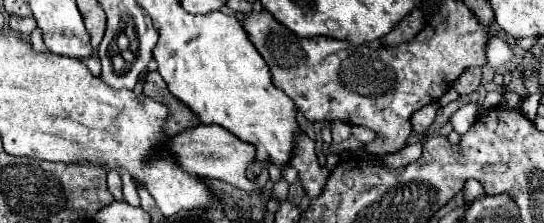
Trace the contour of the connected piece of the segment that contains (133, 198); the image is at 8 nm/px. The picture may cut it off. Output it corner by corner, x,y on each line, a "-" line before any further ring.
119,168
118,172
123,182
124,200
134,207
139,207
140,198
136,190
136,184
133,182
131,175
124,168

